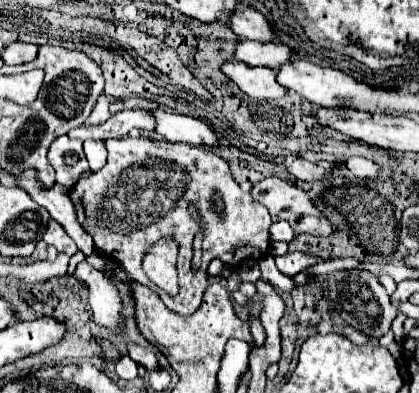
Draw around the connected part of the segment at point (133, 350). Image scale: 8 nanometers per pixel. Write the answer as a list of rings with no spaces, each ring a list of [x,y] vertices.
[[[126,345],[128,347],[128,355],[136,361],[136,363],[140,363],[140,365],[144,365],[146,369],[148,367],[158,367],[156,363],[156,355],[154,353],[150,353],[148,349],[144,349],[144,347],[138,347],[138,345]]]

